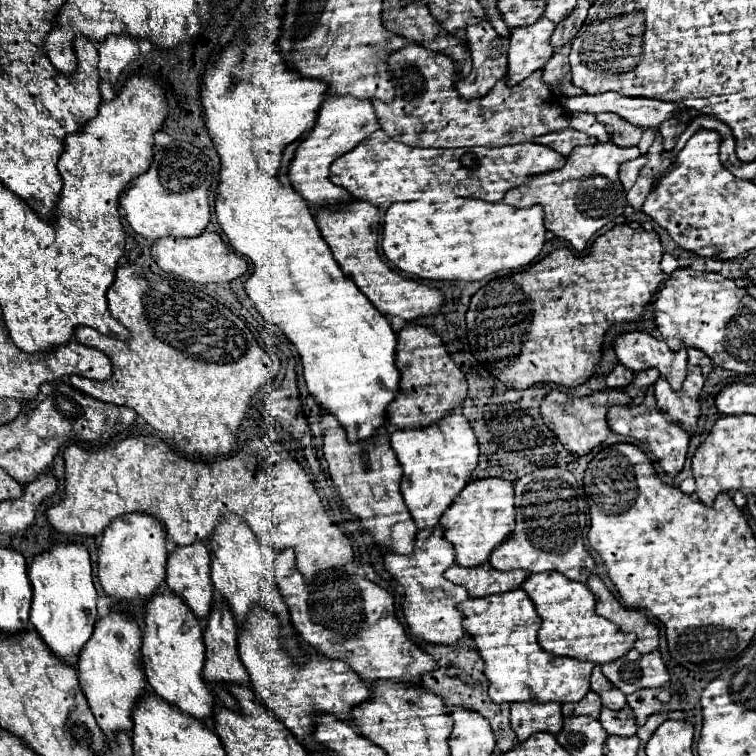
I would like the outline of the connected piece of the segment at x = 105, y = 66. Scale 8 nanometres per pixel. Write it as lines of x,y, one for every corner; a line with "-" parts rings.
110,34
98,44
98,74
104,82
116,82
120,72
136,58
138,44
128,34

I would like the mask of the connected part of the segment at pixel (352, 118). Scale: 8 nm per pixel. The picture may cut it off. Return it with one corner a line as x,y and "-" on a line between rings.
328,96
320,108
316,126
310,136
298,146
296,156
290,164
290,180
294,190
316,208
320,206
346,206
350,202
350,194
346,194
340,186
334,186
328,178
330,164
340,158
340,154
354,150
362,140
366,140
372,132
380,130
378,116
370,104
370,100
354,98
354,96

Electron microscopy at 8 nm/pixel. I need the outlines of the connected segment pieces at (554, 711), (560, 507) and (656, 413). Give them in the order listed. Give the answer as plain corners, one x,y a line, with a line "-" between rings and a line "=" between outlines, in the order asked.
516,702
512,704
510,726
520,742
536,732
558,734
562,730
562,712
556,702
=
586,498
544,502
534,506
518,506
516,528
512,536
502,542
490,556
490,564
496,570
526,570
526,572
550,572
556,570
568,580
586,582
594,570
594,560
584,546
584,536
588,532
588,502
=
648,388
648,394
640,406
612,406
608,412
608,422
614,432
624,434
624,436
632,436
638,442
642,442
654,454
654,458
660,462
660,466
666,474
676,476
678,472
682,472
684,462
686,462
686,454
688,454
690,434
686,430
682,430
682,426
674,426
672,422
666,422
664,414
656,406
656,398
654,398
652,388

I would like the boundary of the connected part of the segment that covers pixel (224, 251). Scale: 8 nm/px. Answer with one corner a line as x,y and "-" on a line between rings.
204,230
200,236
196,238
158,238
152,244
152,258
156,260
156,264
164,270
164,272
172,272
178,274
184,280
192,280
198,284
210,284
210,282
230,282
240,278
242,274
246,274
248,270
248,262
238,256
236,252
232,252
222,238
216,232

